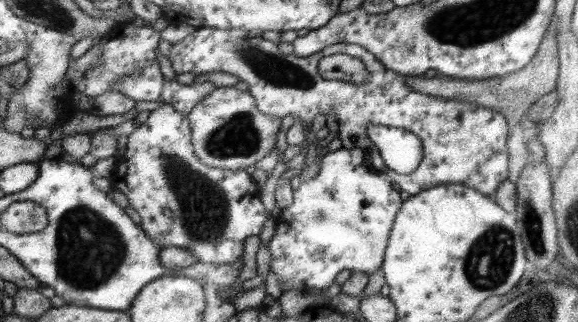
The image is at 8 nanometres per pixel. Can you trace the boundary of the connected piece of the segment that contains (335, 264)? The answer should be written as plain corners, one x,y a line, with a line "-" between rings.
342,147
325,153
320,172
311,180
301,182
299,189
294,191
292,205
280,209
279,215
275,216
276,232
268,246
271,253
269,269
277,276
279,284
285,284
289,290
327,290
341,271
350,270
370,277
382,267
390,243
390,231
403,199
393,191
389,180
375,177
375,171
371,171
365,159
367,155
362,148

